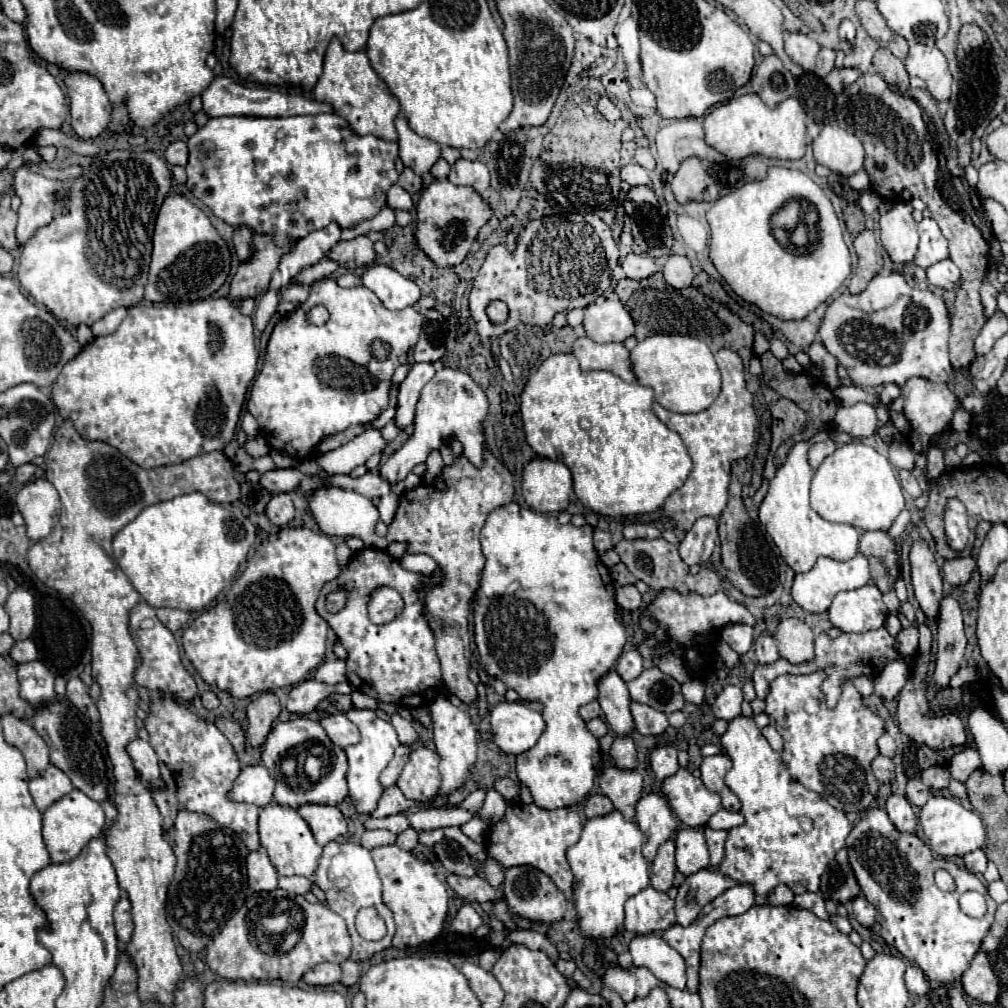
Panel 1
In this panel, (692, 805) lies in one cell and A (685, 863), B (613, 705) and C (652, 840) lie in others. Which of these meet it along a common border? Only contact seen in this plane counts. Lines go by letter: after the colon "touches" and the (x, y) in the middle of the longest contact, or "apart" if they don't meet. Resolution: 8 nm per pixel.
A: touches (693, 827)
B: apart
C: touches (668, 803)

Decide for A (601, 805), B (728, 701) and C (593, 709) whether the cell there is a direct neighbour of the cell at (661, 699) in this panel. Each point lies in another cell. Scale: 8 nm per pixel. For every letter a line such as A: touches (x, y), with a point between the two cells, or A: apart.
A: apart
B: apart
C: apart

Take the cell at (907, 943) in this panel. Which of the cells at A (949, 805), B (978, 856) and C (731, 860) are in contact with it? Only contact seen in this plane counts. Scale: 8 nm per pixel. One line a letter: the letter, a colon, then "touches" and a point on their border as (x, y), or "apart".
A: touches (936, 853)
B: touches (969, 870)
C: touches (847, 836)

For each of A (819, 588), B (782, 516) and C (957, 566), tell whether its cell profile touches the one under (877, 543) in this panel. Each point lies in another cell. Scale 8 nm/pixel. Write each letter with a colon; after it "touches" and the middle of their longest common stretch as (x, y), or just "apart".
A: touches (868, 563)
B: touches (858, 542)
C: apart

